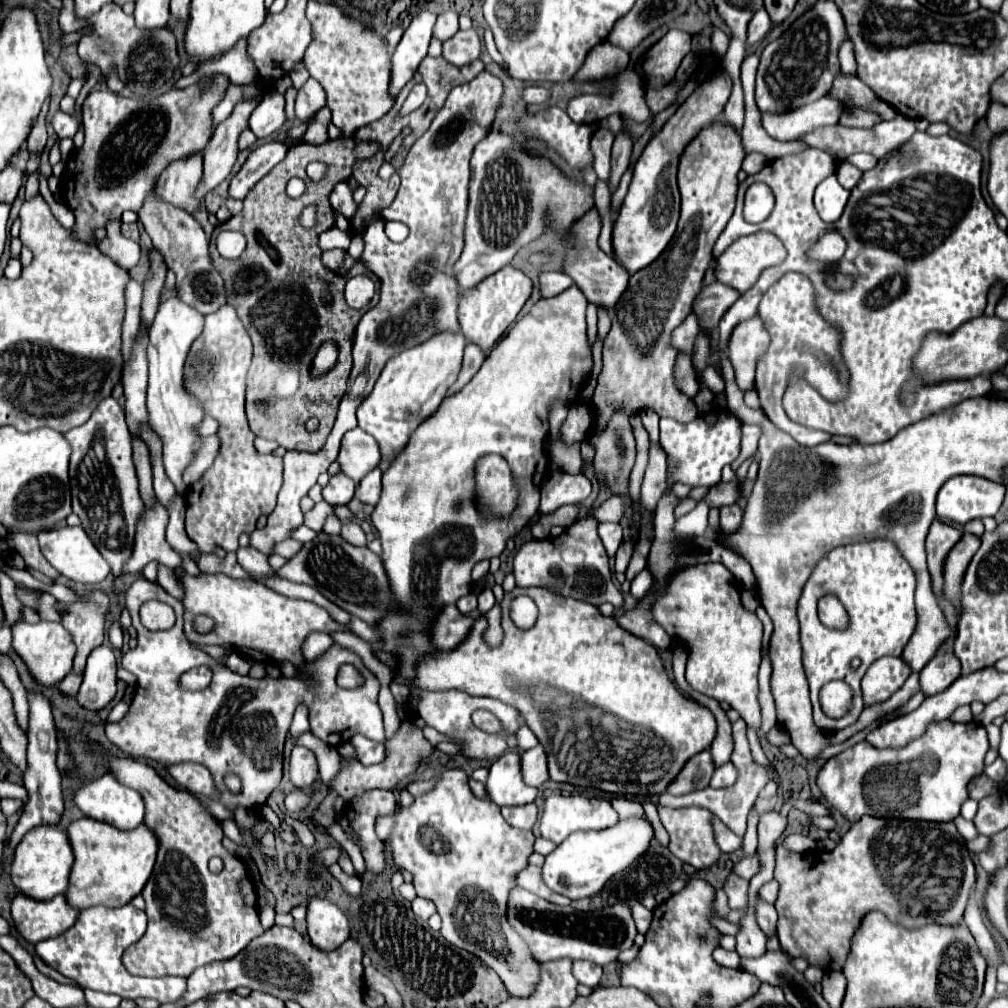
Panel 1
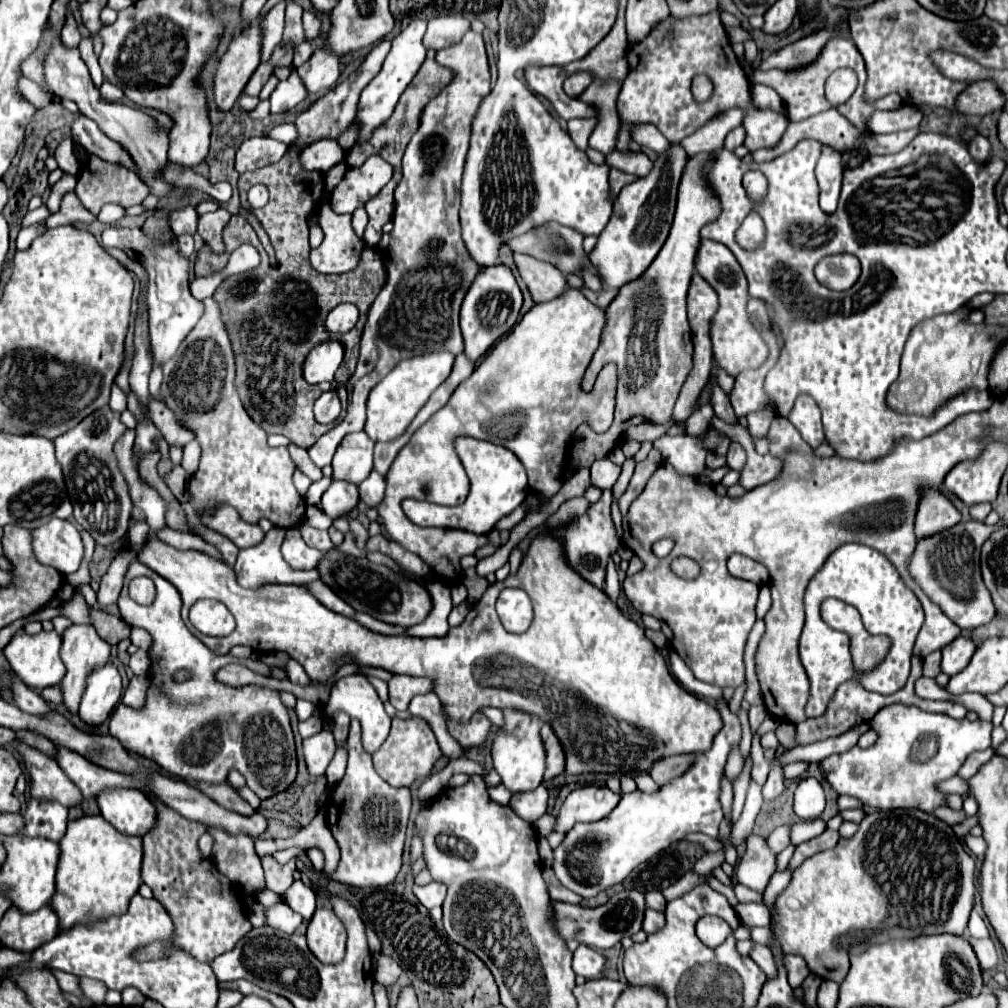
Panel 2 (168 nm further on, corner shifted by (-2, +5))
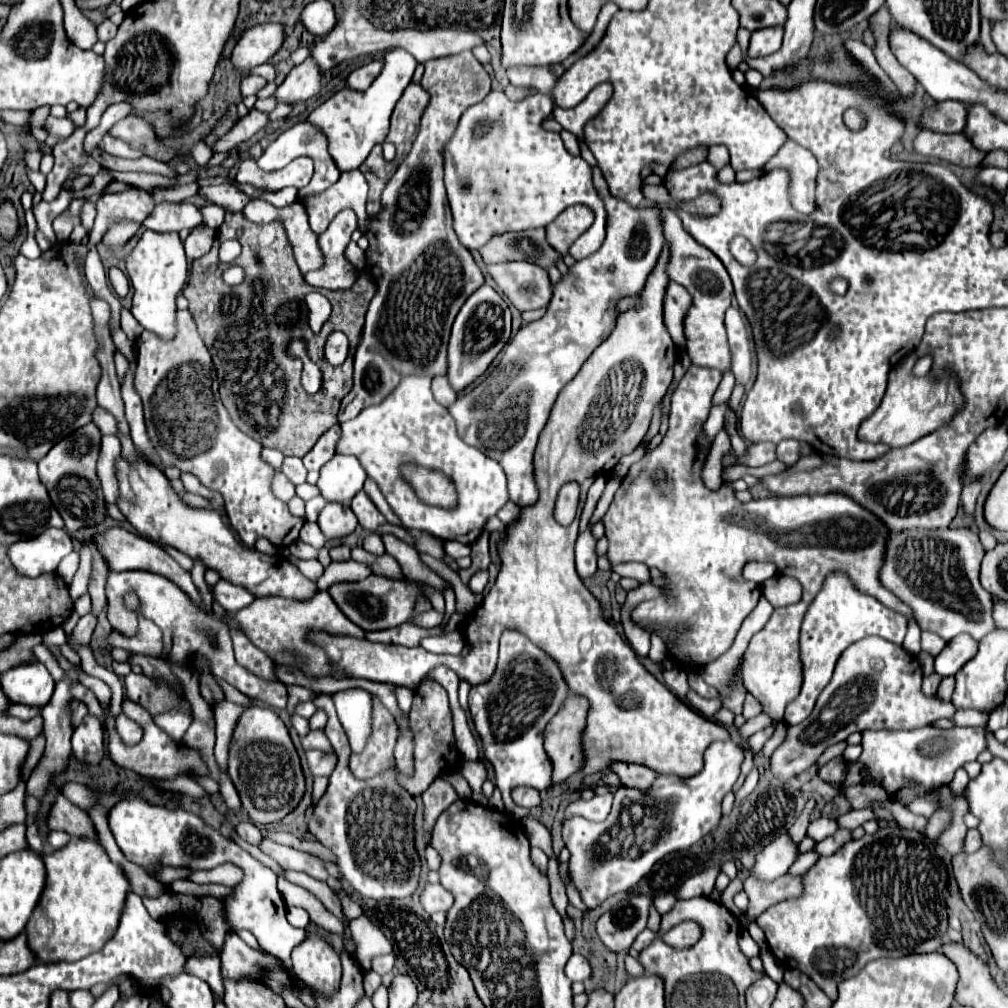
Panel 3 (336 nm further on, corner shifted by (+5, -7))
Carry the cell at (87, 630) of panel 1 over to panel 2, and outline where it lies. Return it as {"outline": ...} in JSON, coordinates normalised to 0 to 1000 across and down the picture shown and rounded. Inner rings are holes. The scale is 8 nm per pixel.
{"outline":[[[70,619],[63,627],[61,655],[66,661],[66,669],[61,675],[61,685],[63,696],[70,706],[78,702],[86,669],[108,655],[108,645],[110,641],[88,619]]]}

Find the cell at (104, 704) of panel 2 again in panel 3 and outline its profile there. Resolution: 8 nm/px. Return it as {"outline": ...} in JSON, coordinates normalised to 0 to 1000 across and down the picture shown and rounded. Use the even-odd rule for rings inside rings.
{"outline":[[[85,710],[71,728],[71,746],[77,756],[95,760],[103,752],[103,726],[101,718],[93,710]]]}

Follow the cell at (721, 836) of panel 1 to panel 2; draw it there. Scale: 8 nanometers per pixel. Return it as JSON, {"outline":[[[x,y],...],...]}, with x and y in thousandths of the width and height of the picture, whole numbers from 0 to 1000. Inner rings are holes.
{"outline":[[[666,647],[664,655],[666,655],[666,667],[674,675],[674,679],[684,687],[703,696],[709,696],[719,720],[709,730],[705,744],[691,748],[689,758],[676,772],[656,780],[656,782],[670,782],[666,790],[662,786],[638,788],[636,784],[618,788],[614,800],[602,812],[586,817],[570,817],[568,823],[561,829],[561,833],[549,843],[549,865],[553,873],[561,881],[572,885],[578,891],[592,889],[600,881],[618,875],[630,859],[644,853],[648,847],[662,841],[664,837],[676,833],[684,825],[697,825],[709,833],[713,831],[713,817],[717,813],[717,806],[713,798],[713,774],[717,768],[721,748],[735,734],[735,718],[733,712],[723,706],[723,700],[717,694],[717,685],[713,681],[691,675],[688,667],[680,661],[680,657],[674,653],[674,649]]]}

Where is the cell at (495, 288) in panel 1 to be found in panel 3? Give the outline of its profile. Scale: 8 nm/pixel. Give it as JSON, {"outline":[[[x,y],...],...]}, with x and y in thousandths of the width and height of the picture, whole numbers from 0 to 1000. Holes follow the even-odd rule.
{"outline":[[[480,282],[462,298],[462,302],[458,304],[458,308],[450,317],[444,339],[444,369],[442,369],[442,375],[446,375],[446,383],[450,383],[452,389],[458,389],[472,375],[476,375],[490,359],[494,349],[502,343],[504,335],[506,335],[506,306],[488,284]]]}

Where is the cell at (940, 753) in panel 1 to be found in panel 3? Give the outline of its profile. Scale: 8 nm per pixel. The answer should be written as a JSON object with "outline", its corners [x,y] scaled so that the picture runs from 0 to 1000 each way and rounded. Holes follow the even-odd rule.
{"outline":[[[974,720],[966,722],[909,722],[909,724],[859,724],[855,732],[855,750],[841,758],[841,768],[835,786],[841,790],[845,802],[861,802],[865,794],[885,792],[899,774],[915,776],[919,782],[942,778],[946,766],[970,752],[978,740],[978,726]]]}

